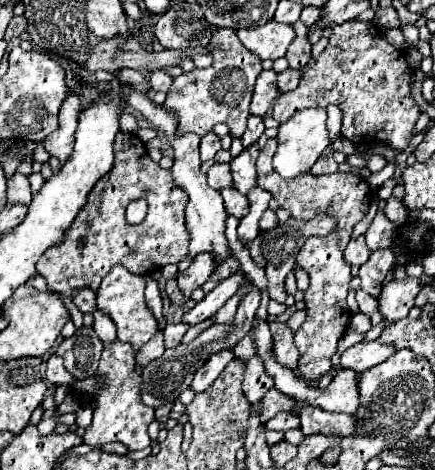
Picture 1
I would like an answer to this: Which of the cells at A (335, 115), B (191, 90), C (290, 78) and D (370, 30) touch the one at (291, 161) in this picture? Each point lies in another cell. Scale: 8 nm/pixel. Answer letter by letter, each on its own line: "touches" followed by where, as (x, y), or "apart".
A: touches (326, 124)
B: apart
C: apart
D: touches (302, 110)

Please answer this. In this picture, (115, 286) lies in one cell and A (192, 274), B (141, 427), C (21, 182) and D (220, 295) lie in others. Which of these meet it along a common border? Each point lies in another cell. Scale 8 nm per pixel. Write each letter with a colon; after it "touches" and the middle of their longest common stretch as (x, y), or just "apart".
A: apart
B: touches (129, 344)
C: apart
D: apart

